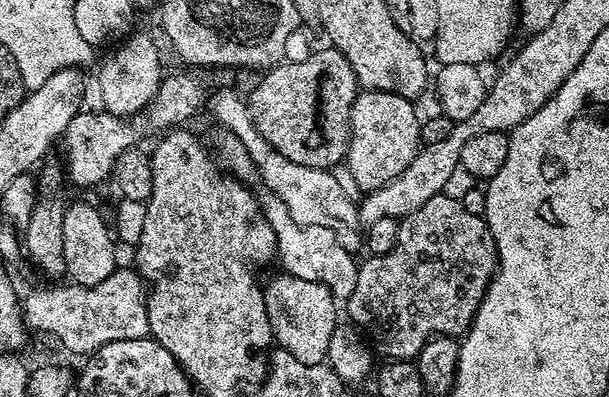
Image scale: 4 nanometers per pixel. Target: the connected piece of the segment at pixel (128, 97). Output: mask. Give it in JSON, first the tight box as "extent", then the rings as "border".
{"extent":[101,32,161,117],"border":[[[130,32],[122,44],[101,65],[101,101],[117,117],[132,117],[153,104],[161,89],[161,53],[145,33]]]}

